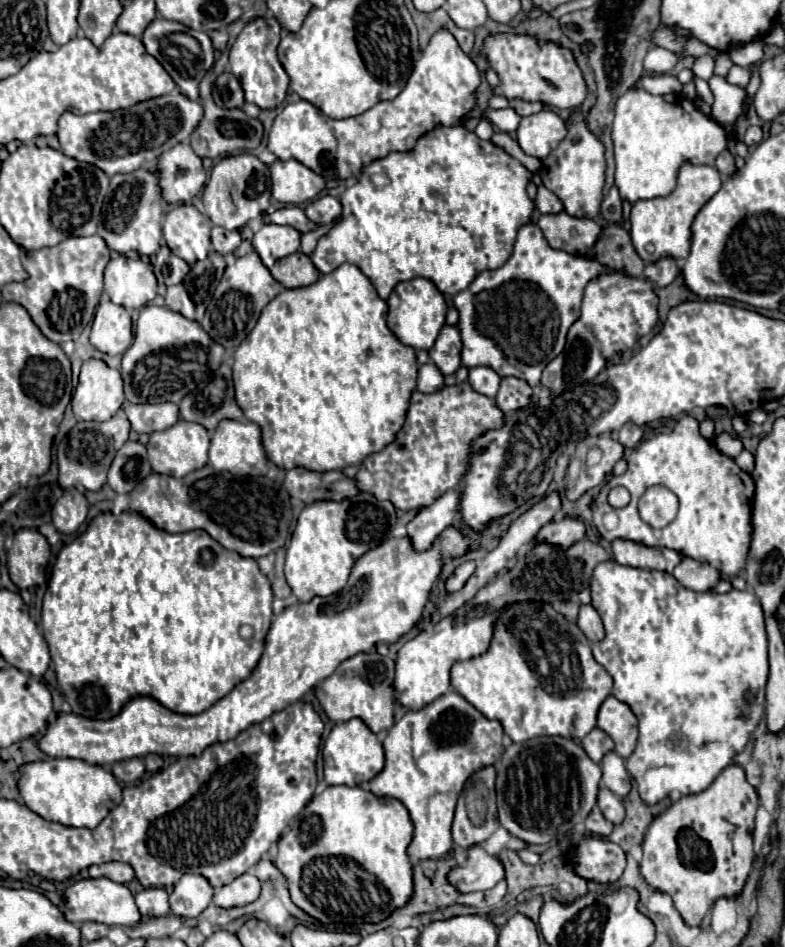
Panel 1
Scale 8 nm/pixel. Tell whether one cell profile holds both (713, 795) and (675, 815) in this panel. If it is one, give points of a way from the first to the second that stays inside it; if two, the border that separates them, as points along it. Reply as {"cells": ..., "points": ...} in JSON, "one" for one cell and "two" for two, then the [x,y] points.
{"cells":"one","points":[[691,804]]}

